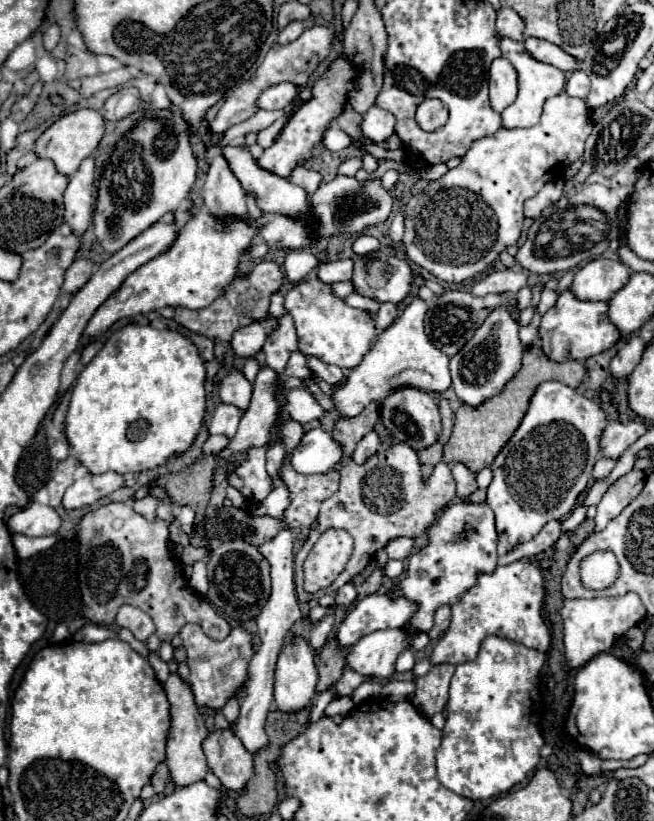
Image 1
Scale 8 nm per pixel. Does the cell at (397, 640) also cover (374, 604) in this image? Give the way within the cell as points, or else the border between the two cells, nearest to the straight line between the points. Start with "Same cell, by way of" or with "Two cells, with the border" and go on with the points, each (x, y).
Two cells, with the border (346, 652), (361, 637), (365, 637), (369, 633), (385, 629), (403, 629)

